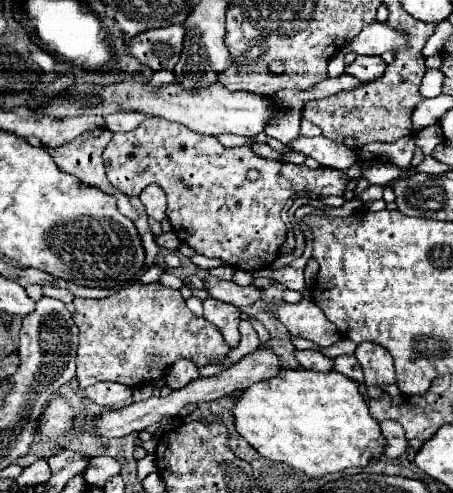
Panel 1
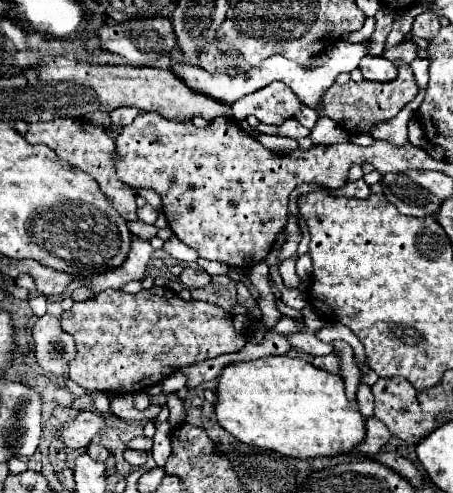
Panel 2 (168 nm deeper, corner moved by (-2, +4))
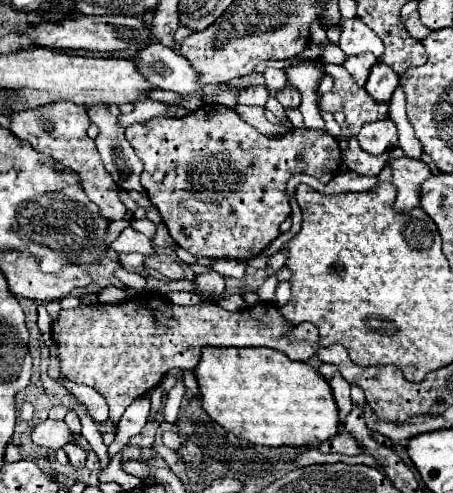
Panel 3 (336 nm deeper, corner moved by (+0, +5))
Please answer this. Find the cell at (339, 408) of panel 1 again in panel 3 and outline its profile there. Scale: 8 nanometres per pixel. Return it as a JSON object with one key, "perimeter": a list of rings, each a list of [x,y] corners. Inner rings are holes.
{"perimeter":[[[205,346],[203,354],[201,354],[201,360],[195,368],[195,378],[197,378],[197,384],[199,384],[199,394],[201,394],[201,406],[203,410],[219,424],[223,426],[227,432],[233,432],[237,438],[243,438],[243,440],[249,440],[251,444],[261,444],[261,446],[317,446],[319,442],[325,442],[327,438],[335,436],[339,432],[339,412],[337,412],[337,404],[333,400],[333,394],[329,392],[329,384],[325,382],[325,378],[321,378],[321,374],[305,364],[305,362],[293,362],[289,360],[285,354],[281,354],[279,350],[273,350],[273,348],[213,348],[213,346]]]}

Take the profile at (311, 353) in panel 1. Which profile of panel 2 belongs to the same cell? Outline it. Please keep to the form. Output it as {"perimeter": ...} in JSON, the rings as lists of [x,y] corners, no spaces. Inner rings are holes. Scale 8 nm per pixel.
{"perimeter":[[[329,353],[329,355],[323,355],[323,357],[313,357],[313,365],[327,369],[331,373],[339,373],[339,357],[335,353]]]}

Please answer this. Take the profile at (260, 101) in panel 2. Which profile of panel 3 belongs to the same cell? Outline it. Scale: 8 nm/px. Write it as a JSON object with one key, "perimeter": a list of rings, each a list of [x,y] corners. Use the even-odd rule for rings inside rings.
{"perimeter":[[[267,68],[263,72],[263,76],[265,76],[265,82],[267,82],[267,86],[271,90],[281,90],[287,84],[285,82],[285,72],[283,70],[277,70],[277,68]]]}

